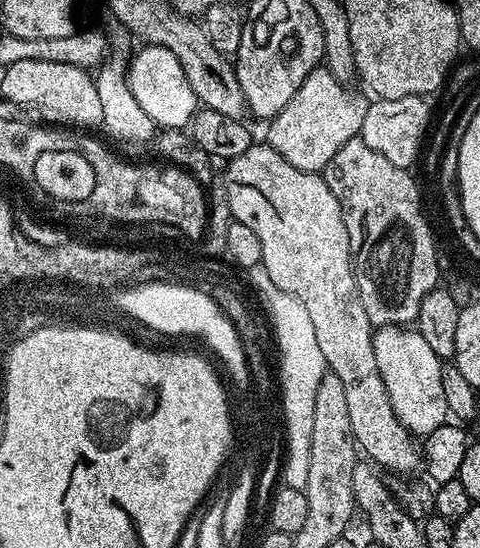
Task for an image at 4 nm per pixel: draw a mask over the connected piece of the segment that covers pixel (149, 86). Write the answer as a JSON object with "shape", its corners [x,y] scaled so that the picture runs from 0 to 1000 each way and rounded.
{"shape":[[[302,80],[294,89],[288,86],[267,119],[267,150],[273,172],[290,186],[290,199],[319,219],[329,235],[385,237],[396,232],[415,184],[390,150],[390,135],[381,135],[381,120],[373,120],[373,106],[352,88],[329,80]]]}

